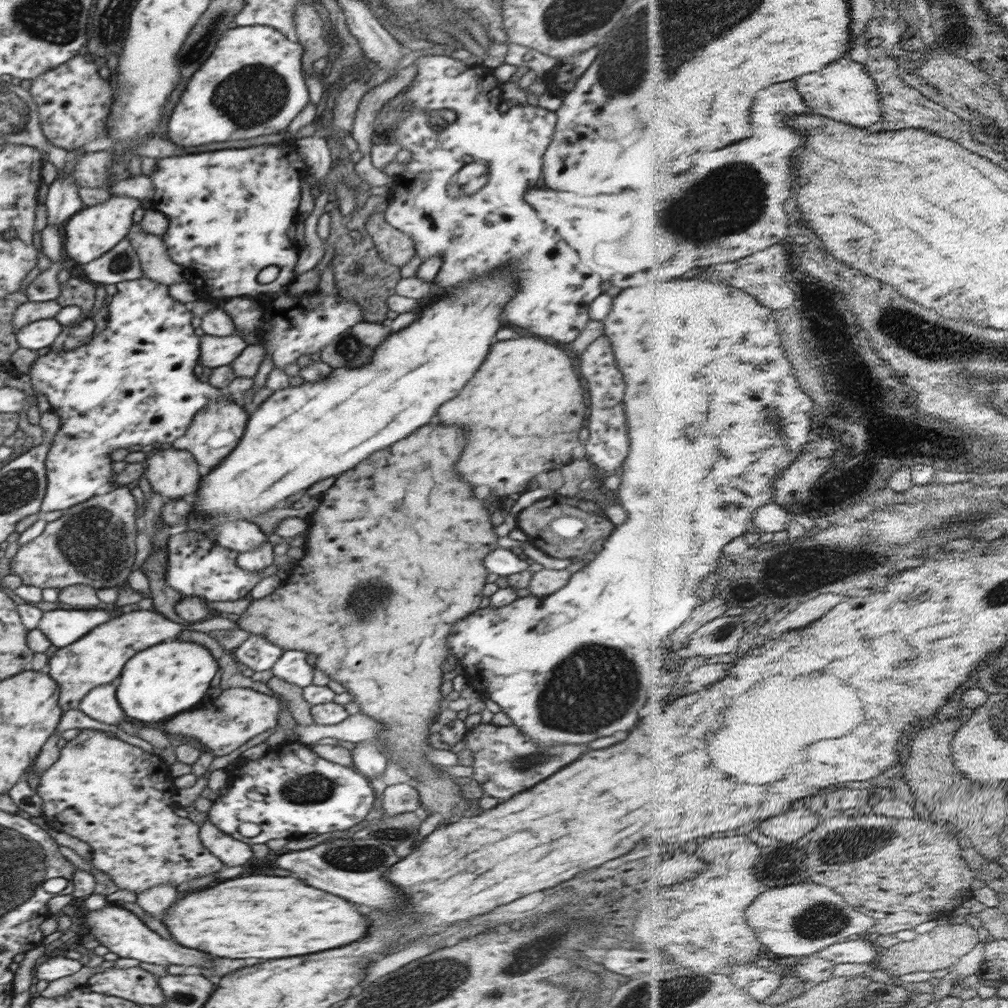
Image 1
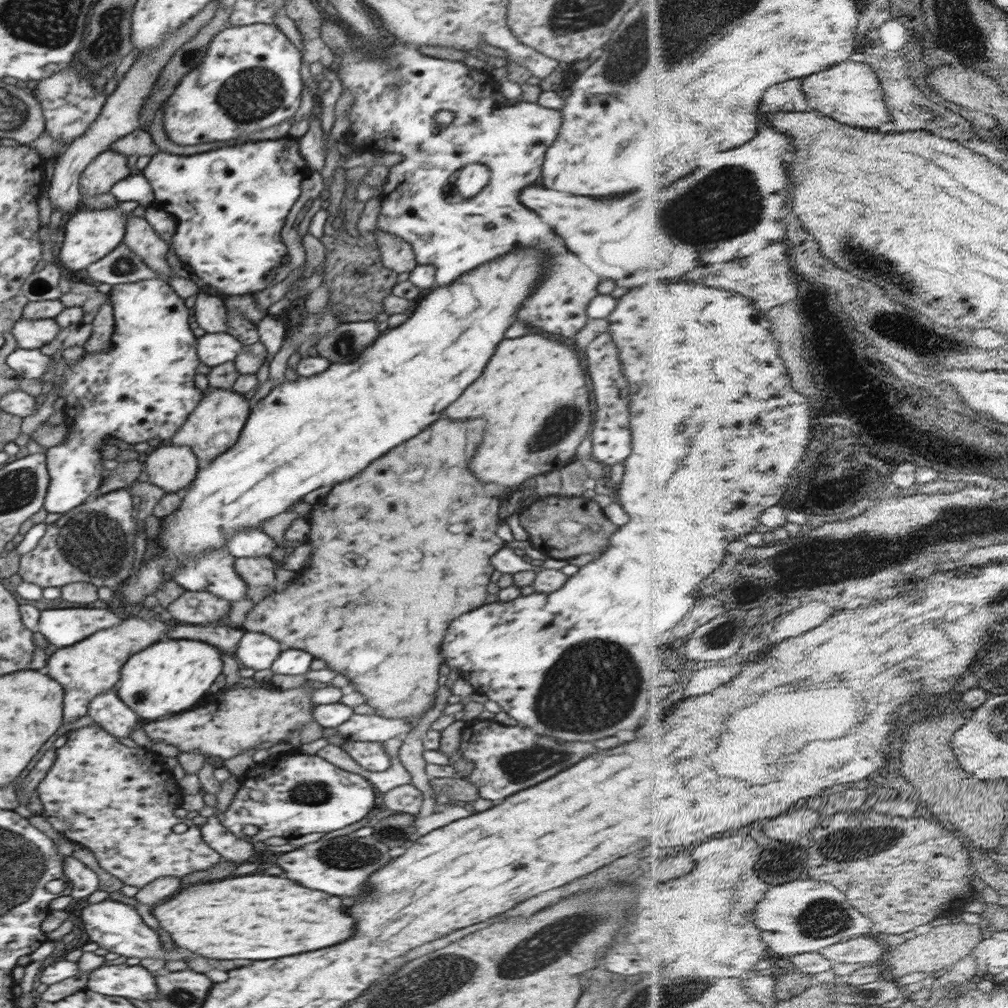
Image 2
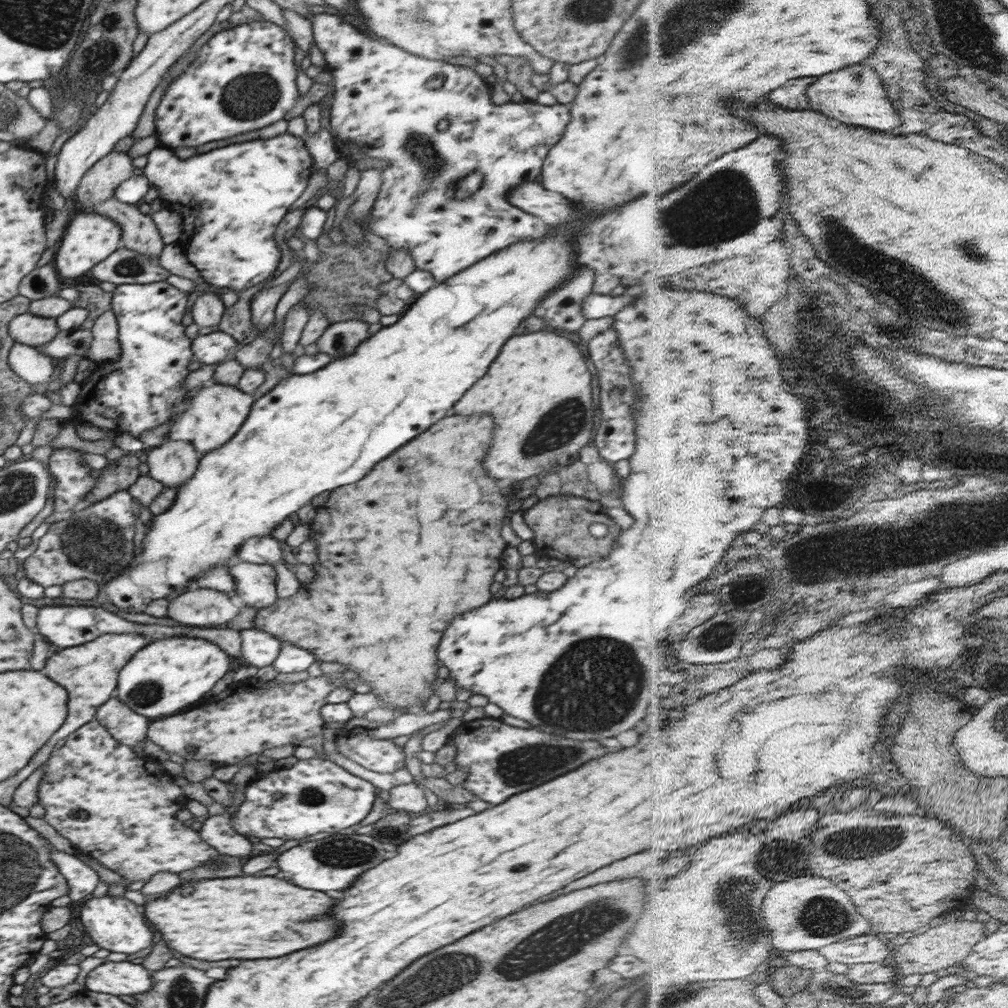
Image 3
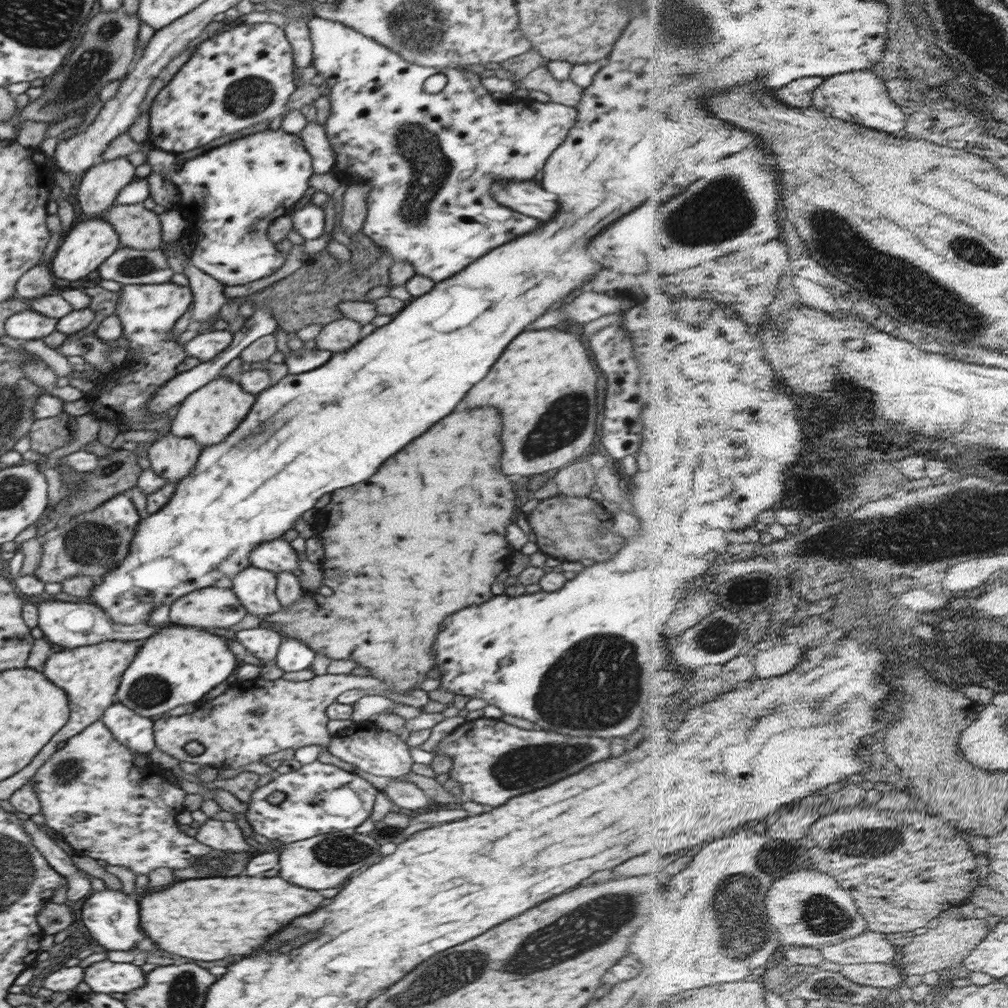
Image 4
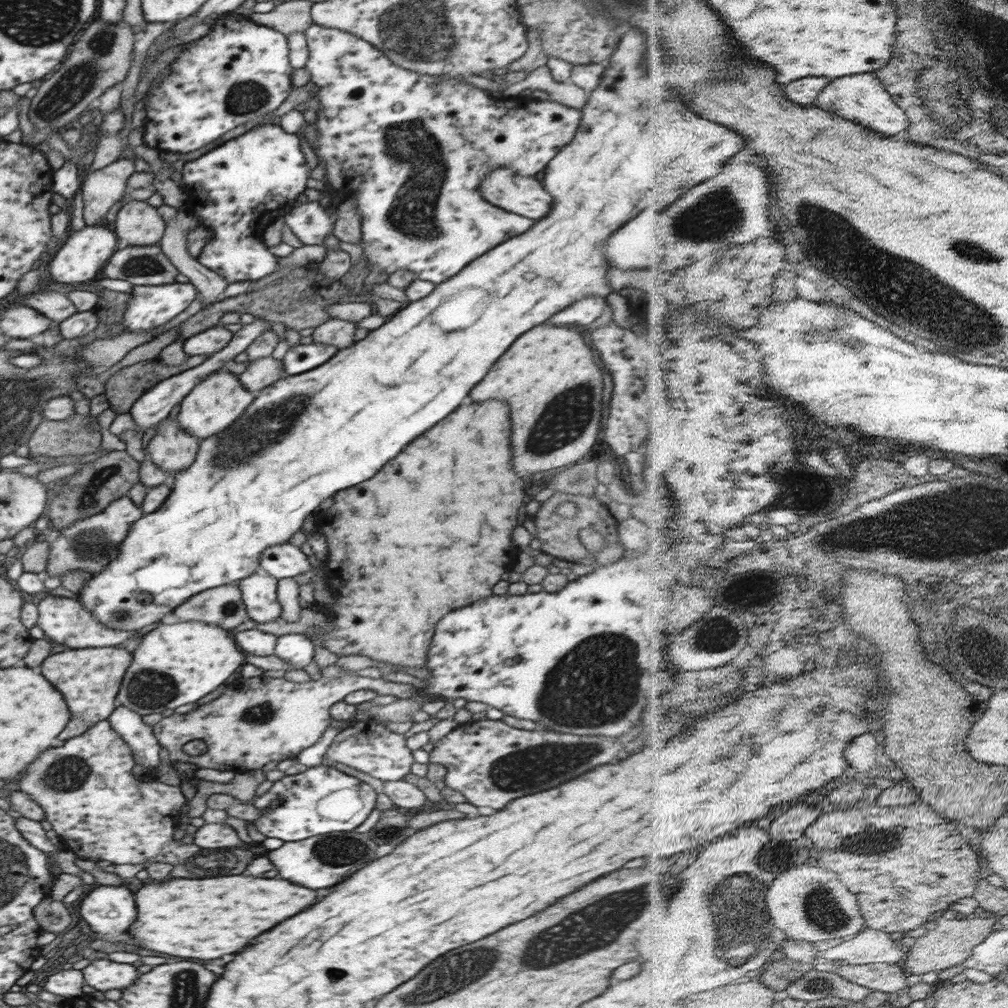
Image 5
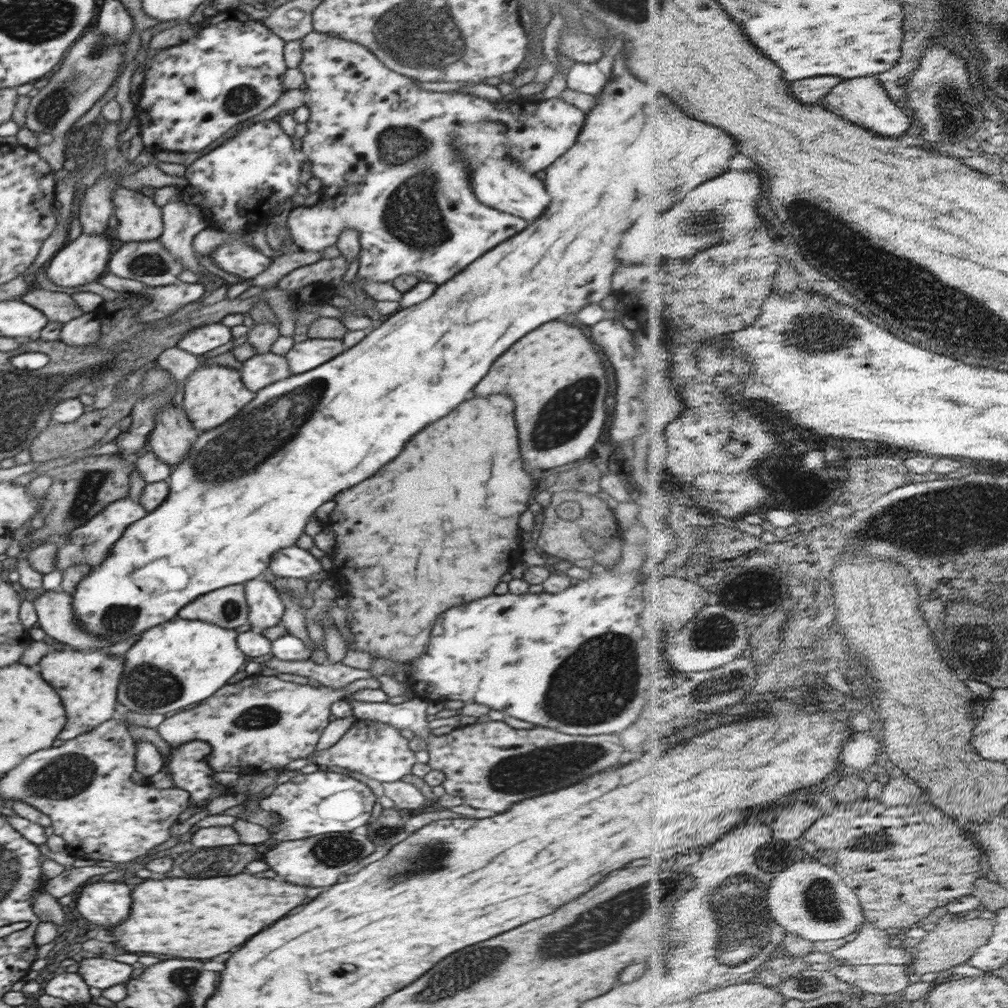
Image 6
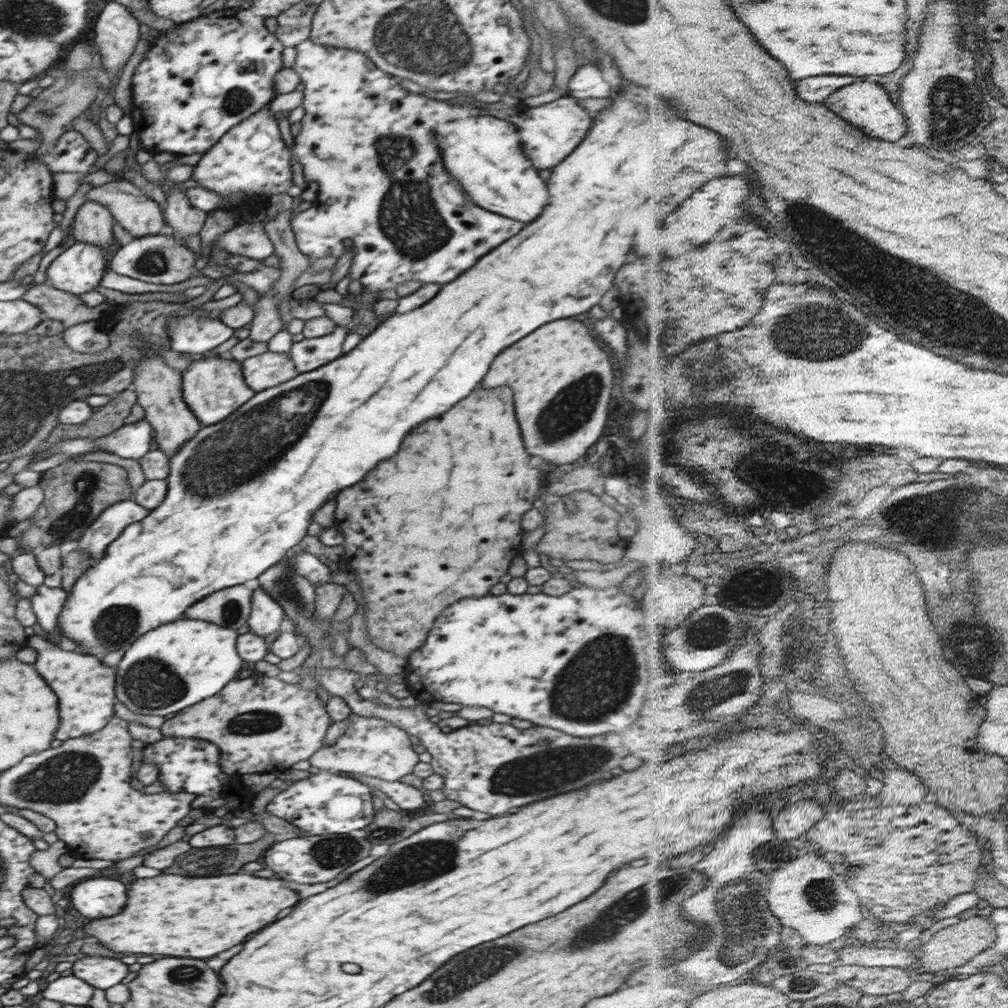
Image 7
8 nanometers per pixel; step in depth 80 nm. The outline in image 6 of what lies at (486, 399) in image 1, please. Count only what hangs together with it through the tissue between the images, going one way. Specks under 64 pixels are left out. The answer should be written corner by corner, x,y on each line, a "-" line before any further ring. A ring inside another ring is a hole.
560,320
540,326
540,330
532,330
532,334
526,334
524,338
520,338
520,342
516,342
516,346
496,358
488,376
476,386
476,394
490,396
498,392
506,392
516,404
514,416
520,432
520,452
526,470
530,469
531,464
536,464
536,469
549,470
576,462
580,458
588,458
590,448
596,444
606,424
604,400
608,394
608,380
600,352
578,326
570,326

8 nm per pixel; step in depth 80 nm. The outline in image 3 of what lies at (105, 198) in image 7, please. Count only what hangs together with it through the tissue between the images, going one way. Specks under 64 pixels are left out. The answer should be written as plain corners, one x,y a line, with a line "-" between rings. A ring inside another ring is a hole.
115,197
95,206
94,210
120,225
123,248
152,258
161,255
166,244
150,213
143,214
138,206
120,202

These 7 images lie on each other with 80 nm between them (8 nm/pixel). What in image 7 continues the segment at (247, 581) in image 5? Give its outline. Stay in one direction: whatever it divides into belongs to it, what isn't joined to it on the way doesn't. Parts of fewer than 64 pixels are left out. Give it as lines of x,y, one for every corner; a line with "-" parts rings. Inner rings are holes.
254,585
251,600
251,613
247,620
247,626
258,636
268,636
279,632
280,624
284,620
283,608
269,594
263,592
261,587

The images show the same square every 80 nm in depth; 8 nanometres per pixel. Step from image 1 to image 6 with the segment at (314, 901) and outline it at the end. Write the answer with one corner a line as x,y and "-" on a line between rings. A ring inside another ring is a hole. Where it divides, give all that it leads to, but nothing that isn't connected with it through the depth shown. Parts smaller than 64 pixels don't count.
236,874
236,876
216,876
216,878
164,878
164,880
146,880
142,884
138,884
132,890
132,910
128,920
124,920
122,924
114,926
110,930
110,936
114,936
114,944
118,948
124,948
126,952
152,952
152,954
168,954
168,956
176,956
176,958
194,958
194,960
208,960
214,958
222,952
228,952
234,946
242,946
250,936
258,934
260,930
264,930
264,922
266,926
274,924
276,920
280,920
282,916
286,916
292,908
304,904
306,900
306,888
304,886
294,886
288,882
280,882
280,880
272,880
272,878
256,878
250,874

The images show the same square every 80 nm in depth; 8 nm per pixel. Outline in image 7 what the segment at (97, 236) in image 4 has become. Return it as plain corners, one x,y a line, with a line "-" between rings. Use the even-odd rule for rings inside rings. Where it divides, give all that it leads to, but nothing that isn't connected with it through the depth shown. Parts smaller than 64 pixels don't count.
76,241
48,265
47,282
75,295
94,291
101,283
107,264
99,246

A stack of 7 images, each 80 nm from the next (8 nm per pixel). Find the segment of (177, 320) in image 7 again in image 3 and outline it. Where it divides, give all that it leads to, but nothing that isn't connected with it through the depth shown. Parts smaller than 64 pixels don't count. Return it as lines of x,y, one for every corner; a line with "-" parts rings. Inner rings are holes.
220,330
205,335
193,335
191,349
195,360
204,365
218,364
230,360
238,350
239,343
231,335

